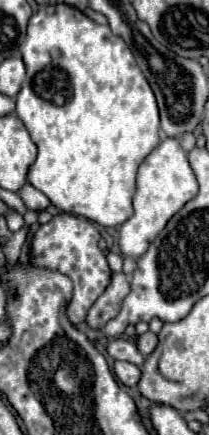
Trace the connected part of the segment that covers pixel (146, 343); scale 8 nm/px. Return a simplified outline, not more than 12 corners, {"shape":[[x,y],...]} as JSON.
{"shape":[[153,331],[139,335],[137,347],[143,355],[157,347]]}

